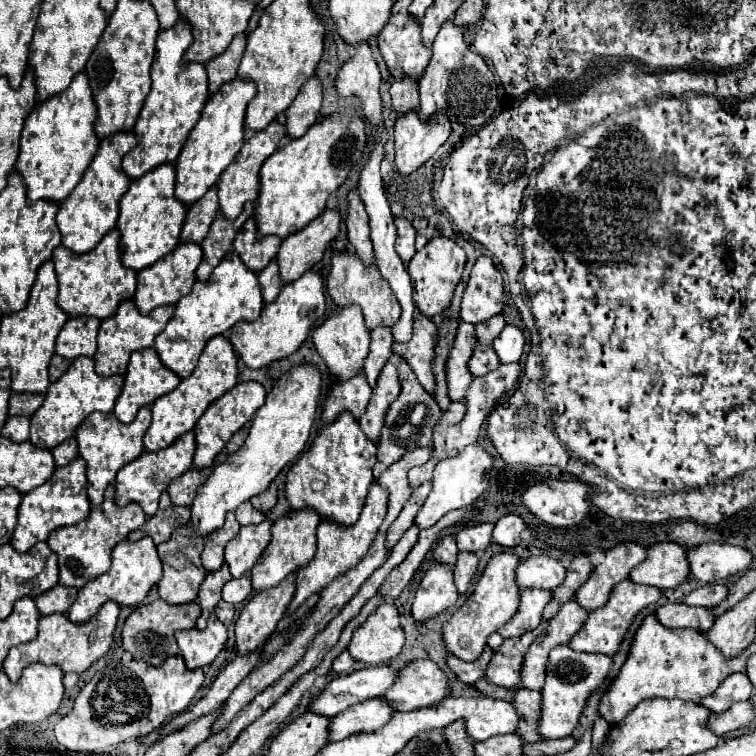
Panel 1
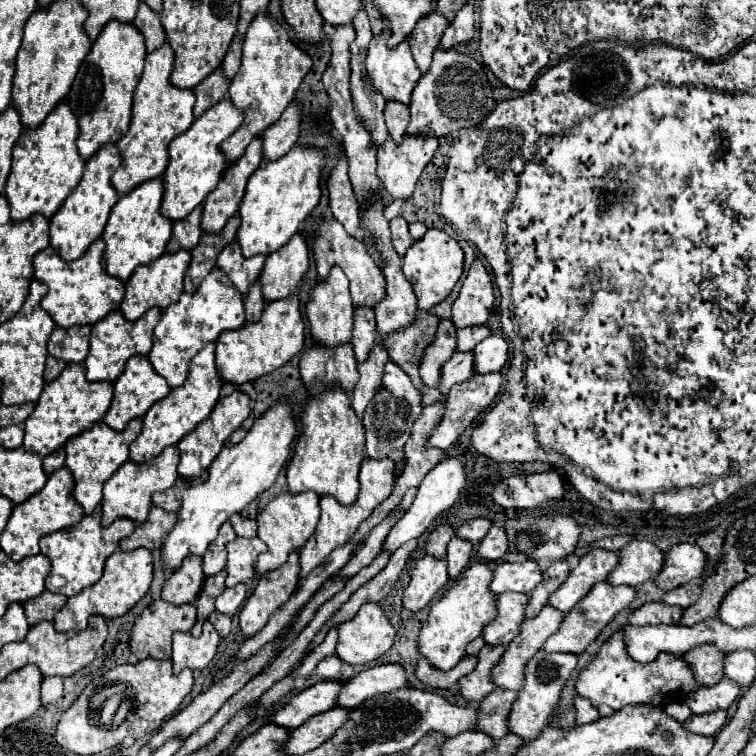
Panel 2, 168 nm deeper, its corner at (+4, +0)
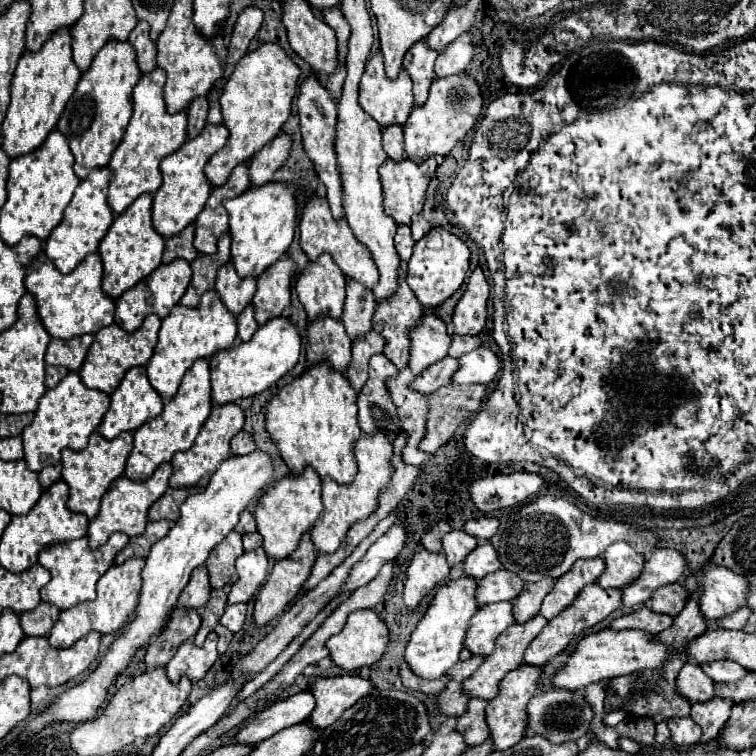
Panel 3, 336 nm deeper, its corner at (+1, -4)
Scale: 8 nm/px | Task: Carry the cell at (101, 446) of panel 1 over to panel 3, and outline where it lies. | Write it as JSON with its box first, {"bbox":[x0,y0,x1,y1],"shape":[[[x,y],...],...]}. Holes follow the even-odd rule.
{"bbox":[62,431,134,519],"shape":[[[98,431],[92,433],[88,447],[82,451],[64,449],[62,451],[62,479],[70,485],[70,499],[68,507],[76,513],[84,513],[88,519],[94,519],[100,511],[100,499],[112,485],[116,477],[124,473],[126,459],[132,451],[134,435],[132,433],[120,433],[116,439],[106,439]]]}

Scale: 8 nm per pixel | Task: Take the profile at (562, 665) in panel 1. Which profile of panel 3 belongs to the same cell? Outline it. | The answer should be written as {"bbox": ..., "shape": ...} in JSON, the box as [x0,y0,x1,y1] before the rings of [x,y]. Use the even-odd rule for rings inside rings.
{"bbox":[486,665,542,751],"shape":[[[520,665],[518,669],[510,671],[502,679],[498,697],[492,699],[486,709],[486,721],[488,721],[496,751],[510,749],[518,741],[522,741],[522,737],[526,733],[526,705],[534,697],[534,691],[540,687],[540,683],[542,683],[542,667],[536,667],[536,665]]]}

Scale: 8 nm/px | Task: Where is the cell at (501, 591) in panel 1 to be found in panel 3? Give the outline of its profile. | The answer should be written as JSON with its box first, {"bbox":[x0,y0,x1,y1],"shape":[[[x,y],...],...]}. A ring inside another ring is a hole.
{"bbox":[406,577,478,679],"shape":[[[460,577],[444,583],[434,601],[430,603],[424,617],[418,621],[408,645],[406,645],[406,661],[410,669],[422,679],[438,679],[458,663],[458,655],[462,651],[462,641],[466,637],[466,629],[470,627],[470,617],[478,611],[476,603],[476,587],[478,583],[472,577]]]}

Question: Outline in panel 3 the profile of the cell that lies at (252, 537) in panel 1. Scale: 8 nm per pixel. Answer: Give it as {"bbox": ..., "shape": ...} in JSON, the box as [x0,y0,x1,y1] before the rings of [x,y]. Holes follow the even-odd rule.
{"bbox":[228,549,268,603],"shape":[[[264,549],[244,551],[236,561],[236,571],[238,581],[228,593],[228,603],[248,603],[268,575],[268,557],[264,555]]]}

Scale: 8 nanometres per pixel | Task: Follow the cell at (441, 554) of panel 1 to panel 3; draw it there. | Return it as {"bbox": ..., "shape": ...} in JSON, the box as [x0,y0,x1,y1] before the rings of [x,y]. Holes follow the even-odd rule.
{"bbox":[422,521,452,553],"shape":[[[440,521],[436,523],[424,537],[422,537],[422,545],[426,551],[430,553],[442,553],[442,537],[446,533],[450,533],[452,527],[446,523],[446,521]]]}

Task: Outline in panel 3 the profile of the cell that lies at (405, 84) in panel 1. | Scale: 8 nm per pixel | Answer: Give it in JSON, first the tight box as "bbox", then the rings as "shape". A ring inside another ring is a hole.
{"bbox":[382,125,404,161],"shape":[[[388,125],[388,127],[382,127],[382,135],[384,135],[384,151],[388,153],[388,157],[394,159],[394,161],[404,159],[402,127],[400,127],[400,125]]]}

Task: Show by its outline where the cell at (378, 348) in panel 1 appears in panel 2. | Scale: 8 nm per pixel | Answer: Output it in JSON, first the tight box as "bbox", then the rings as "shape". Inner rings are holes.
{"bbox":[351,307,375,361],"shape":[[[355,307],[353,313],[353,333],[351,333],[351,347],[355,351],[357,361],[365,361],[371,345],[375,343],[375,315],[371,307]]]}

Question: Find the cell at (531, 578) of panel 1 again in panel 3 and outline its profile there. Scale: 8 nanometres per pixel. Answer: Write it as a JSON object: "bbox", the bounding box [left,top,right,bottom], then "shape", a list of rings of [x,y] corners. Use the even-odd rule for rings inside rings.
{"bbox":[476,569,526,605],"shape":[[[498,569],[494,573],[488,573],[486,577],[482,577],[482,581],[478,581],[478,591],[476,591],[478,605],[512,601],[518,597],[518,593],[522,593],[524,585],[526,583],[508,569]]]}

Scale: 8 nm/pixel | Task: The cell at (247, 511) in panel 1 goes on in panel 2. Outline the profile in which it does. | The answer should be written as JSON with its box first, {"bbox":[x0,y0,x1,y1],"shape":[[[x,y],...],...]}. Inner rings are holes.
{"bbox":[231,515,257,539],"shape":[[[235,515],[235,517],[231,517],[231,525],[239,537],[245,537],[245,539],[257,537],[257,521],[255,519]]]}

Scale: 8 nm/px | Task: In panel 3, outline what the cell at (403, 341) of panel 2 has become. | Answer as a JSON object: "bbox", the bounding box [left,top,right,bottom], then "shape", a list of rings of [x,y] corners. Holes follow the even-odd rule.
{"bbox":[374,263,424,367],"shape":[[[402,263],[400,287],[394,297],[382,301],[374,313],[374,331],[386,339],[384,355],[398,367],[408,367],[410,333],[424,317],[424,307],[406,285],[406,263]]]}

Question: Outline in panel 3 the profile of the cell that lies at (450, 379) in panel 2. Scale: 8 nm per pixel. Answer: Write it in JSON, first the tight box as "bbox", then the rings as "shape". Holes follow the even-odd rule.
{"bbox":[410,357,458,395],"shape":[[[444,357],[442,361],[430,365],[422,375],[418,375],[410,385],[410,389],[426,395],[434,393],[434,389],[440,389],[442,385],[450,385],[456,371],[458,371],[458,361],[452,357]]]}

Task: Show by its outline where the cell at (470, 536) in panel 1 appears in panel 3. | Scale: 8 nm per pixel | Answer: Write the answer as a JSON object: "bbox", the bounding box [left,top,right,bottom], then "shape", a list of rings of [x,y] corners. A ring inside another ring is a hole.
{"bbox":[464,517,498,541],"shape":[[[494,517],[470,519],[470,521],[466,521],[464,531],[470,533],[470,535],[474,535],[476,539],[484,539],[484,541],[488,541],[488,539],[494,537],[496,531],[498,531],[498,519],[494,519]]]}

